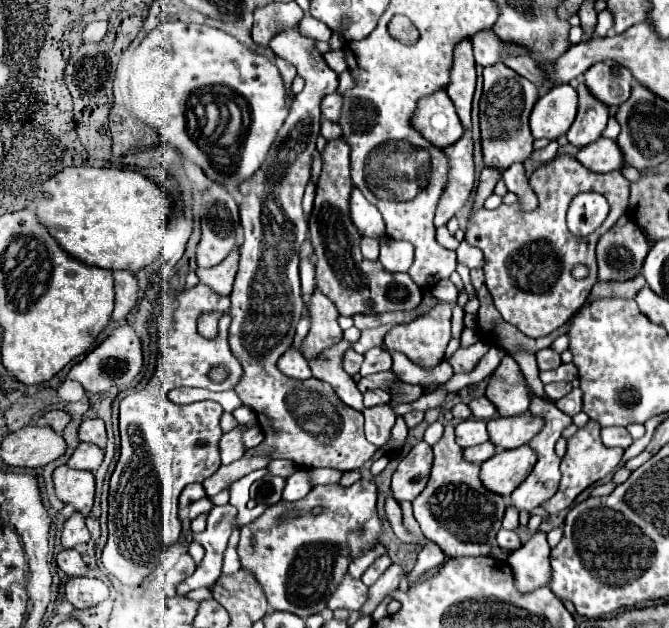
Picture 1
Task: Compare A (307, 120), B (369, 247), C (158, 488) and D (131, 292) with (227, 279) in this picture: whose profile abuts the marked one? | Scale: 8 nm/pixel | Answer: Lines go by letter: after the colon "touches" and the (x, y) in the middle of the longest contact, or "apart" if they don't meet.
A: touches (236, 271)
B: apart
C: touches (214, 289)
D: apart

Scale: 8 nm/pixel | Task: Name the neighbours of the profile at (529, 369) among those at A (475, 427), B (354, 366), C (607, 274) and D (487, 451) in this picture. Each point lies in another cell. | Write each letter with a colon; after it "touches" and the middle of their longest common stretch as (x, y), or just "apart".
A: apart
B: apart
C: apart
D: apart

